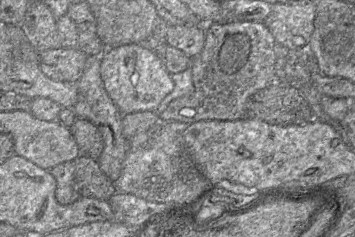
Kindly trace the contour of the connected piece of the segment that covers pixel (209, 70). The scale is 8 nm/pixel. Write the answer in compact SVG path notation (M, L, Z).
M216 22L204 26L205 45L198 55L191 57L194 91L171 101L159 115L160 122L192 124L201 120L244 118L250 96L277 81L275 39L264 22Z

